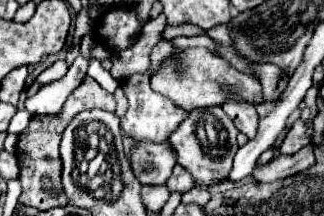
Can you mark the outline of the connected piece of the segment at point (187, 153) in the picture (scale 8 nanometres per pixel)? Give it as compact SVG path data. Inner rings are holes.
M213 107L213 109L193 109L189 111L187 119L181 121L179 129L175 129L175 133L171 133L169 143L173 145L175 153L177 153L177 163L183 165L197 183L201 185L209 185L219 177L225 177L231 169L233 163L233 155L237 153L239 145L237 145L237 127L233 125L231 117L227 117L223 113L221 107Z

